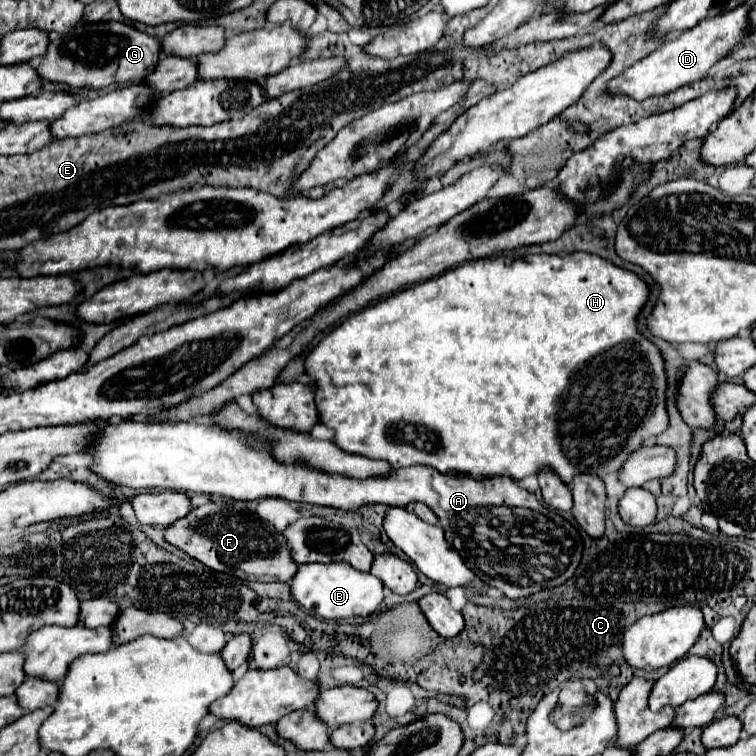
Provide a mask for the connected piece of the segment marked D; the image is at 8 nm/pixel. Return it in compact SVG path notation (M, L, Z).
M744 3L744 5L738 5L736 9L732 9L728 13L720 13L720 15L714 15L714 17L700 21L696 27L692 27L692 29L680 33L678 37L666 41L656 51L652 51L648 57L634 63L630 67L630 71L624 71L616 79L612 79L608 83L608 91L610 93L626 93L632 99L640 101L640 99L646 99L652 95L670 93L676 87L704 79L708 75L708 71L722 57L726 57L734 45L738 45L748 35L748 25L750 25L748 23L748 11L750 11L750 5Z

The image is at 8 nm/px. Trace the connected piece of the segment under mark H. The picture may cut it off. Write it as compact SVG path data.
M574 251L570 255L524 255L508 257L496 255L464 263L440 277L410 285L376 305L364 307L364 311L348 315L338 327L334 327L306 357L304 371L314 379L314 401L318 419L322 425L334 431L336 445L346 453L366 455L372 459L384 459L394 469L428 465L440 473L470 473L482 479L484 475L510 475L522 479L538 473L542 467L554 469L564 483L570 483L576 473L616 473L634 449L648 437L660 435L668 427L666 415L666 375L664 361L658 349L636 331L636 315L648 299L648 285L632 271L620 269L610 261Z

